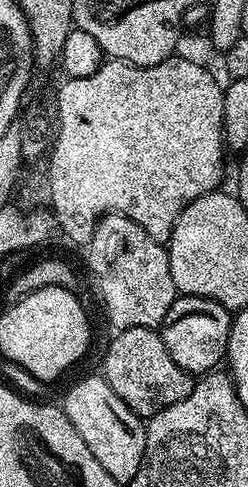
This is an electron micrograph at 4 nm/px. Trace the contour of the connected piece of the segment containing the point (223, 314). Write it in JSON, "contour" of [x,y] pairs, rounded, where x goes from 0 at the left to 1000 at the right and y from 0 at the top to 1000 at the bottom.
{"contour":[[[726,606],[685,639],[669,639],[669,655],[637,682],[669,704],[669,721],[685,721],[685,737],[702,737],[718,754],[778,770],[819,770],[859,764],[883,752],[871,747],[907,739],[935,655],[923,634],[847,614]]]}

